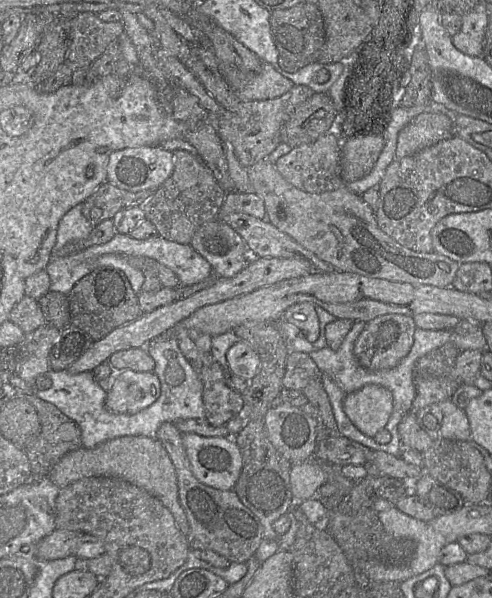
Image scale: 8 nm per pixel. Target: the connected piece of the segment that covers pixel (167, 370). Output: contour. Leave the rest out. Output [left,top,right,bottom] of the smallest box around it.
[35,335,204,448]

